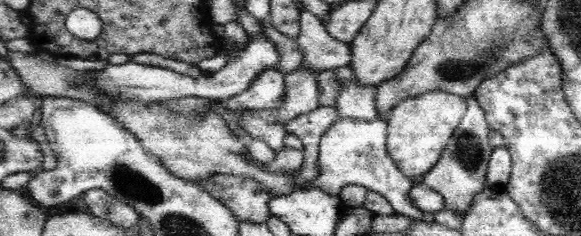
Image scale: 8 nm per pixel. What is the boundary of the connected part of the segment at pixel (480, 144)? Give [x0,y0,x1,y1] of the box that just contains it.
[423,96,492,215]

